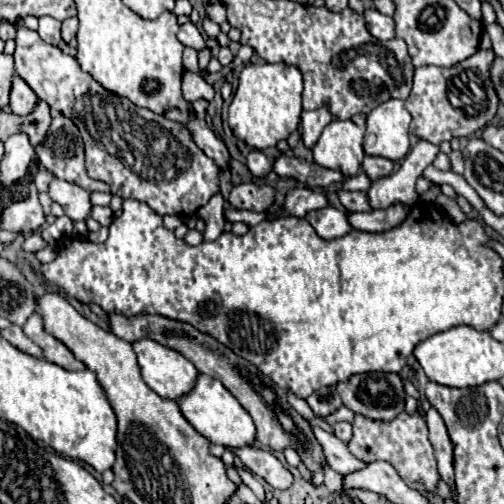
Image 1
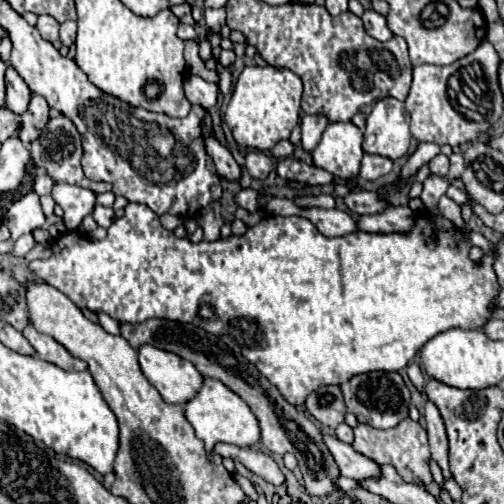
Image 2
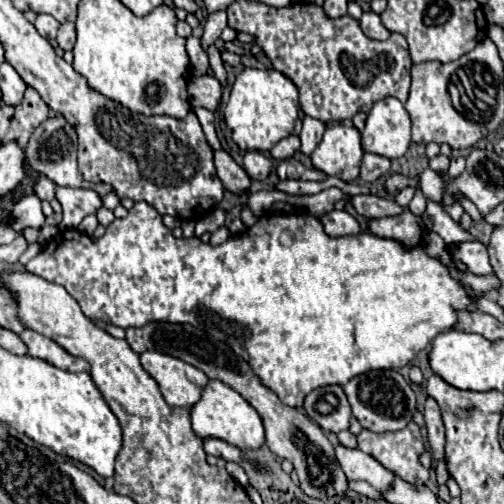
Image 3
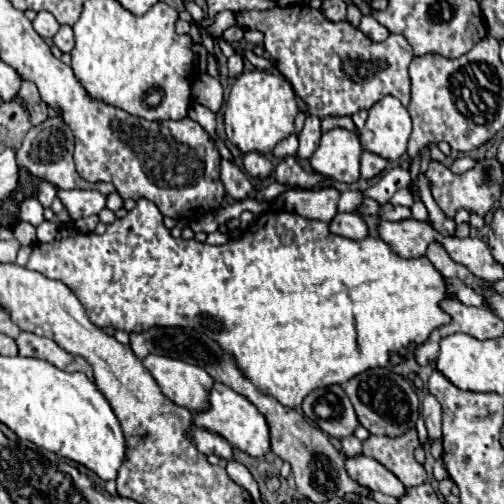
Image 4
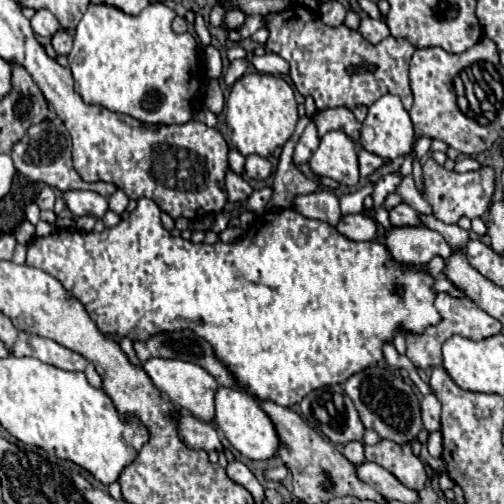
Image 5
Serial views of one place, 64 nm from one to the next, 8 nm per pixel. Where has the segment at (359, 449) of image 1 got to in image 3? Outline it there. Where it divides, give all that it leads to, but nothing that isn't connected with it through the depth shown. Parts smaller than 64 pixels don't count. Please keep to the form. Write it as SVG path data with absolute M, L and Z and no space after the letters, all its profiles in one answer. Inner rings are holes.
M412 424L398 432L372 432L362 430L358 434L358 448L372 458L376 458L384 468L398 474L410 484L426 484L430 472L418 462L418 456L412 456Z

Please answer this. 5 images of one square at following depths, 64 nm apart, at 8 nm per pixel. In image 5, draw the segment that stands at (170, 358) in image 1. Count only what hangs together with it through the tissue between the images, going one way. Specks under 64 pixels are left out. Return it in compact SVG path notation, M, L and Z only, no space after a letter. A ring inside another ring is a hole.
M150 358L144 364L146 374L150 376L150 380L154 382L154 386L166 394L178 408L188 410L192 416L200 418L200 420L212 420L212 412L214 412L214 392L218 388L216 380L198 364L192 362L184 362L184 360L166 360L166 358Z

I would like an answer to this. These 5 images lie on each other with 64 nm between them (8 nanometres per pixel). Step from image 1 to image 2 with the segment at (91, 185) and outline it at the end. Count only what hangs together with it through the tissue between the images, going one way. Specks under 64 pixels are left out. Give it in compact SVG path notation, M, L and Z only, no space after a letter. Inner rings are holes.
M56 116L48 122L48 128L44 128L44 132L40 134L40 140L34 140L30 146L32 152L32 160L36 162L36 166L46 168L46 172L54 178L54 182L68 182L68 184L76 184L82 188L88 188L96 194L100 192L108 192L112 186L110 184L100 184L94 180L88 180L82 172L80 166L80 158L82 158L82 140L80 134L76 130L76 126L66 118L66 116Z

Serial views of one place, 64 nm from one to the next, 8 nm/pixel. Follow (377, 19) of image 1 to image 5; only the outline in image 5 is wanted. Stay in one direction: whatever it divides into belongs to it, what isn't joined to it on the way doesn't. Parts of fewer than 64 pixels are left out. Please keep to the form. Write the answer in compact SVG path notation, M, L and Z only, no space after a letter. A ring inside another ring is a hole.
M368 16L360 22L358 32L360 32L368 42L372 42L372 44L378 44L378 42L382 42L384 38L390 36L390 30L388 30L388 26L386 26L384 22L374 20L374 18L368 18Z

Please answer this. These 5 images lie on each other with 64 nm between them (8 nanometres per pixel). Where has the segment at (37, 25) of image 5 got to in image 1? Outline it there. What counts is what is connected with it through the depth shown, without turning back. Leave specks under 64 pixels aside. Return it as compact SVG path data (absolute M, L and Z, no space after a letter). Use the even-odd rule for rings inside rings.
M42 16L40 18L40 28L38 28L38 34L44 42L52 44L52 46L58 46L62 42L62 36L60 36L60 22L50 18L50 16Z

